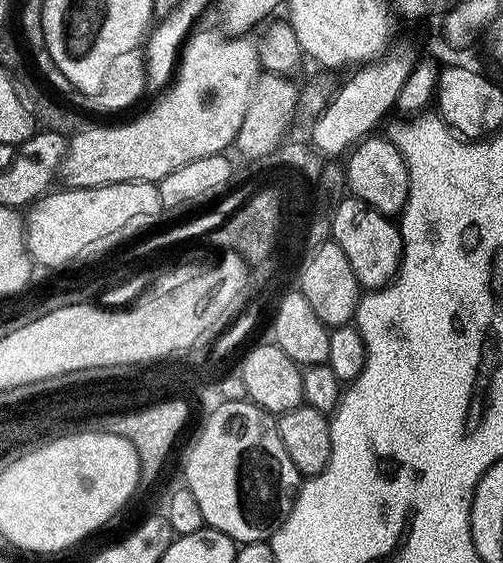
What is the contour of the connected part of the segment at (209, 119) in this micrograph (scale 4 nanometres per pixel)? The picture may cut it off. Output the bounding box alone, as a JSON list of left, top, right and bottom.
[58,29,261,190]

